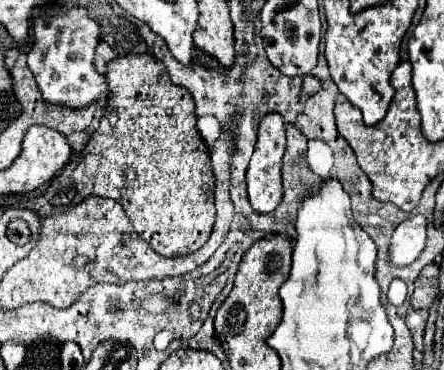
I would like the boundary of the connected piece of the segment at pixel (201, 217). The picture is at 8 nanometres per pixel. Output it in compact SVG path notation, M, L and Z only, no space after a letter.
M130 54L110 60L106 80L110 98L104 108L106 112L100 120L100 126L92 132L84 150L76 154L58 176L52 178L48 190L42 196L32 198L30 208L40 216L46 216L56 212L56 208L76 206L86 196L112 198L122 204L138 236L144 238L154 252L172 258L196 252L208 242L214 226L216 178L210 150L196 128L194 98L182 86L172 84L162 62L150 54Z

